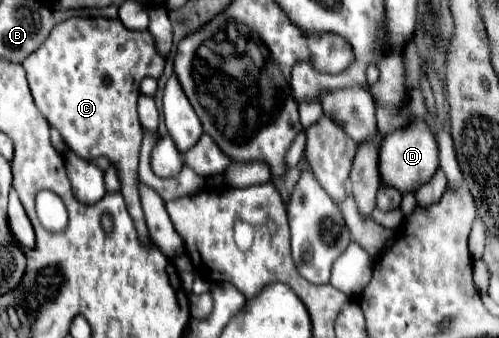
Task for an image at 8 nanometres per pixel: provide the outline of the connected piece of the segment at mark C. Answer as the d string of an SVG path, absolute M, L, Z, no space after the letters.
M70 17L54 27L46 43L22 61L30 91L38 111L58 129L64 143L86 161L100 155L116 165L120 193L134 219L138 239L144 247L154 247L146 231L138 195L138 153L142 143L142 127L138 121L138 87L148 75L160 77L164 57L154 47L148 31L130 31L118 19L106 17Z

